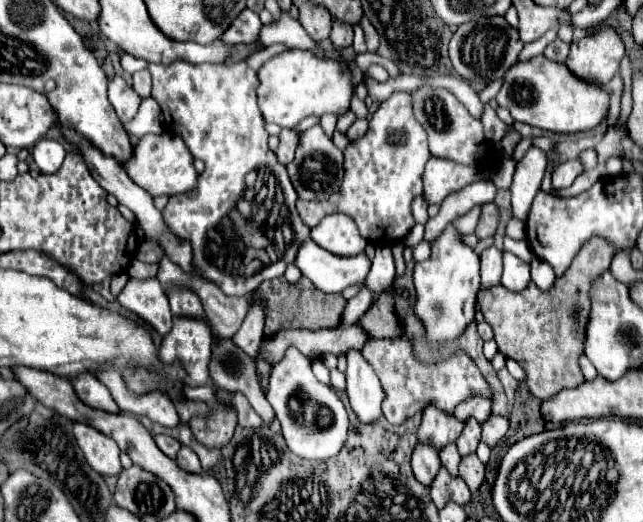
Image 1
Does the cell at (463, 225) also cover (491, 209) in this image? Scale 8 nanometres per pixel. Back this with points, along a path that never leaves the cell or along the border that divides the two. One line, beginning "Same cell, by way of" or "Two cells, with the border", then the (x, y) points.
Two cells, with the border (475, 234), (477, 227), (479, 226), (479, 223), (481, 223), (483, 205)

